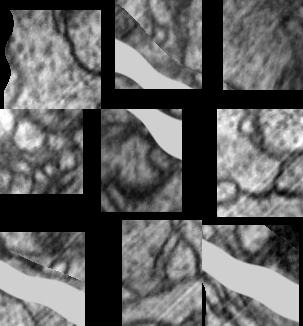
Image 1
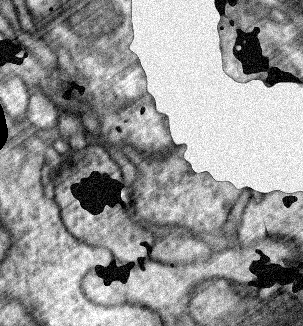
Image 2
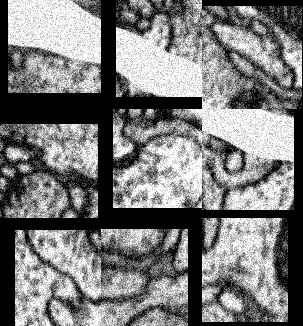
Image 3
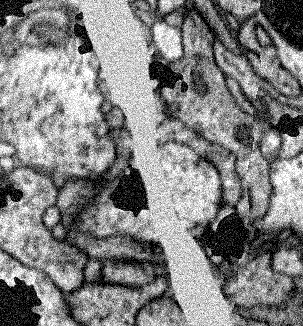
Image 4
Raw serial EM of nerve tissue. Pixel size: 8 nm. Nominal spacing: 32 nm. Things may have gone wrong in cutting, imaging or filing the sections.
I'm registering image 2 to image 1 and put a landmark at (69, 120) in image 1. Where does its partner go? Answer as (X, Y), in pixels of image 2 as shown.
(78, 102)

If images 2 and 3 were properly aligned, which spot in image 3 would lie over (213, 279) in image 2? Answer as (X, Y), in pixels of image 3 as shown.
(146, 309)

